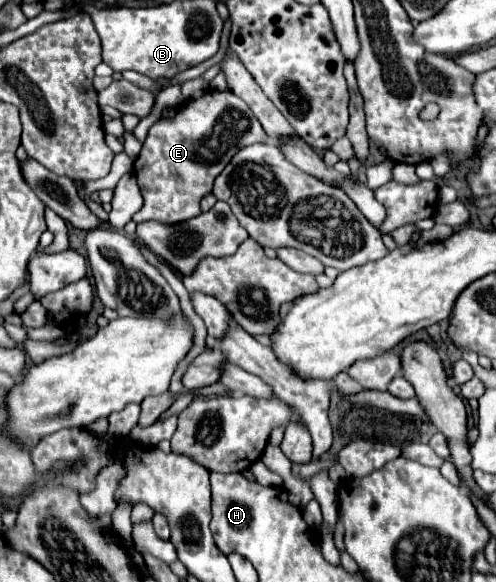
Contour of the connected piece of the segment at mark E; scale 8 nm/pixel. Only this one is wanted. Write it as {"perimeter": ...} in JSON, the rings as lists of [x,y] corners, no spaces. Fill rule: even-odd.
{"perimeter":[[[206,91],[200,99],[190,99],[184,105],[180,105],[172,119],[160,117],[148,131],[142,145],[140,155],[134,161],[134,175],[138,179],[138,187],[144,197],[142,209],[132,217],[136,223],[140,221],[162,221],[166,225],[182,223],[192,217],[198,217],[200,211],[200,199],[212,191],[212,183],[222,173],[226,163],[242,149],[254,143],[266,143],[268,135],[262,129],[260,121],[254,117],[250,107],[240,101],[230,91]]]}

